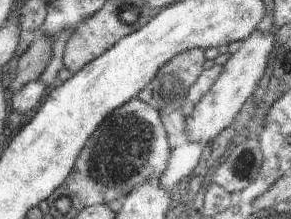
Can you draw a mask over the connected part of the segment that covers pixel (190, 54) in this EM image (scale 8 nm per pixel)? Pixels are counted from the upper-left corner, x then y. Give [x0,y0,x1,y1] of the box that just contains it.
[143,47,212,112]

